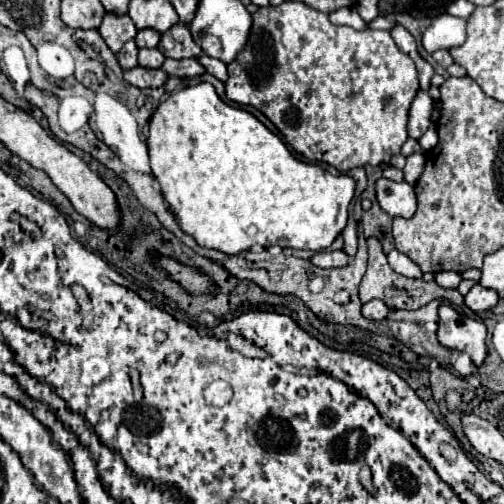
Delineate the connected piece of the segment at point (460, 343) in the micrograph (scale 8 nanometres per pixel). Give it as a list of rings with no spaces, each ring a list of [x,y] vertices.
[[[440,306],[438,310],[438,340],[442,346],[466,352],[474,366],[482,366],[486,358],[486,326],[480,320],[460,316],[452,306]]]

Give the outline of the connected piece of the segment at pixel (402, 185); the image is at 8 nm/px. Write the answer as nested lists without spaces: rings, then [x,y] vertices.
[[[380,178],[376,182],[378,204],[390,216],[412,218],[416,212],[416,194],[408,182],[392,182],[388,178]]]

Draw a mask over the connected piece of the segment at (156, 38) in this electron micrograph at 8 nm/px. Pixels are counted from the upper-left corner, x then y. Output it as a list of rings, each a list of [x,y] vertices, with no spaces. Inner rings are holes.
[[[140,30],[136,34],[136,46],[138,48],[156,48],[160,42],[160,34],[156,30]]]

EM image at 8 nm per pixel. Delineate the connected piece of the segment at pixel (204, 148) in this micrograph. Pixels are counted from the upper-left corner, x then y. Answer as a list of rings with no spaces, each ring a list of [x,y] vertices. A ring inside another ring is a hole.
[[[200,82],[196,86],[188,86],[188,88],[182,88],[182,90],[176,90],[168,96],[166,102],[162,102],[154,116],[150,118],[150,124],[148,124],[148,150],[150,150],[150,166],[152,166],[152,174],[156,176],[160,188],[162,188],[162,194],[164,194],[164,200],[170,204],[170,210],[172,214],[176,216],[182,232],[186,232],[188,236],[192,236],[200,246],[206,246],[206,248],[216,248],[216,250],[222,250],[226,254],[240,254],[244,250],[250,250],[254,244],[260,244],[264,248],[274,246],[284,246],[284,248],[298,248],[298,250],[314,250],[314,252],[320,252],[324,248],[328,248],[336,236],[344,230],[346,222],[348,222],[348,204],[354,196],[354,190],[356,190],[356,182],[354,178],[350,176],[332,176],[330,172],[322,170],[318,164],[306,164],[306,162],[300,162],[296,160],[286,144],[276,136],[272,134],[260,120],[256,120],[250,112],[246,110],[240,110],[240,108],[232,108],[228,106],[226,102],[222,102],[214,90],[212,84],[208,82]]]

